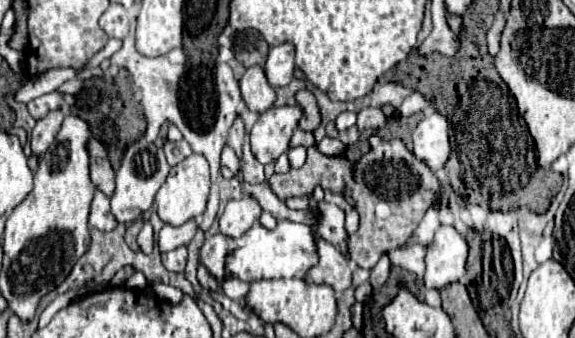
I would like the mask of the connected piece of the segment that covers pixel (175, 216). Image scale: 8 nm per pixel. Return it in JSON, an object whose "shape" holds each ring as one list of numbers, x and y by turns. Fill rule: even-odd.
{"shape":[[193,153,191,157,183,159,175,167,171,167,171,173,167,175,167,181,161,185,161,189,155,195,155,209,161,217,161,221,169,225,183,225,189,219,201,217,205,211,205,203,209,197,209,165,207,159,199,153]]}

